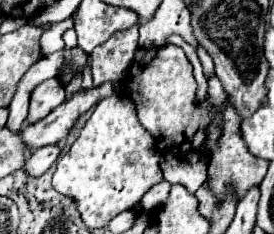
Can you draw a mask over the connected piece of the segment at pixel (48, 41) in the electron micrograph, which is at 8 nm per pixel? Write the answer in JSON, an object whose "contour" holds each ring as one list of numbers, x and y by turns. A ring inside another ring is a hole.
{"contour":[[66,19,66,21,62,21,62,23,52,25,48,31,44,31,44,35,42,35,42,53,44,53,44,55,50,55,50,53,54,53,54,51,64,49,62,35,64,35,64,31,72,29,72,25,74,25,74,21,72,21,72,19]]}

